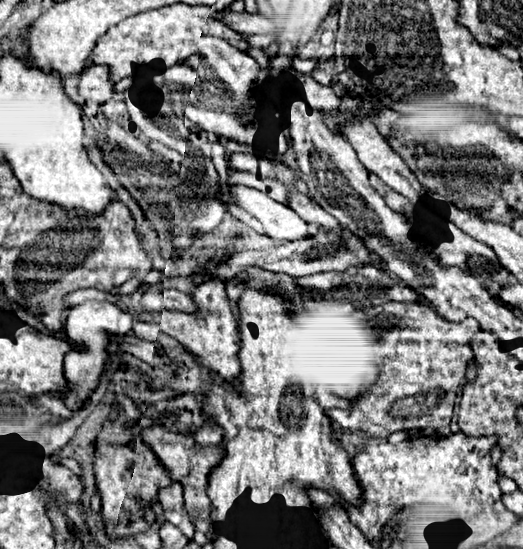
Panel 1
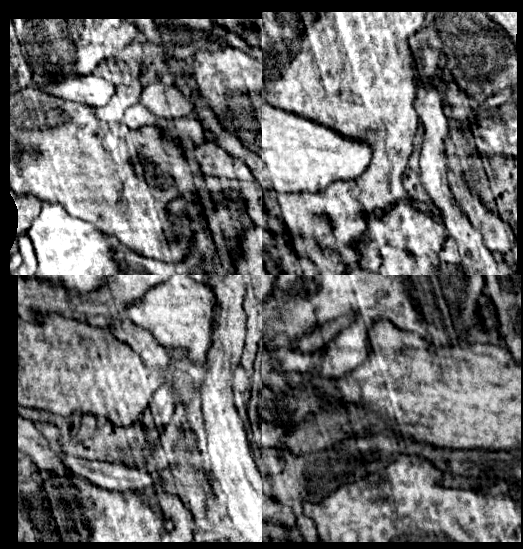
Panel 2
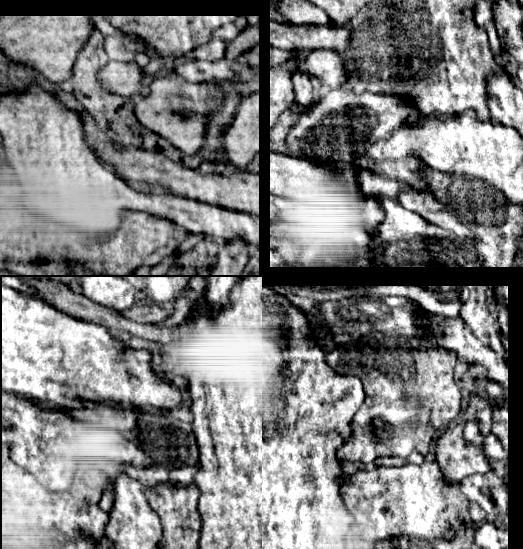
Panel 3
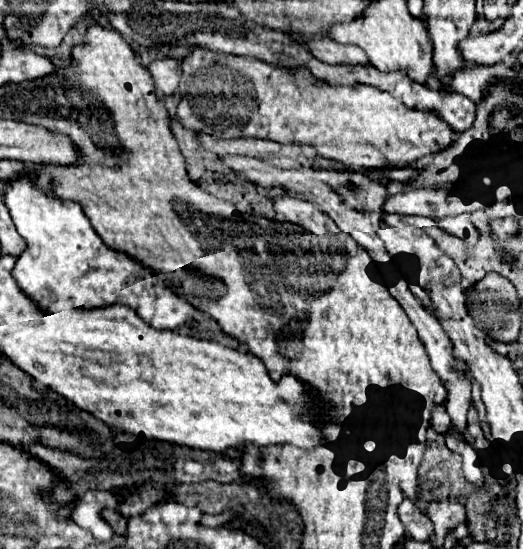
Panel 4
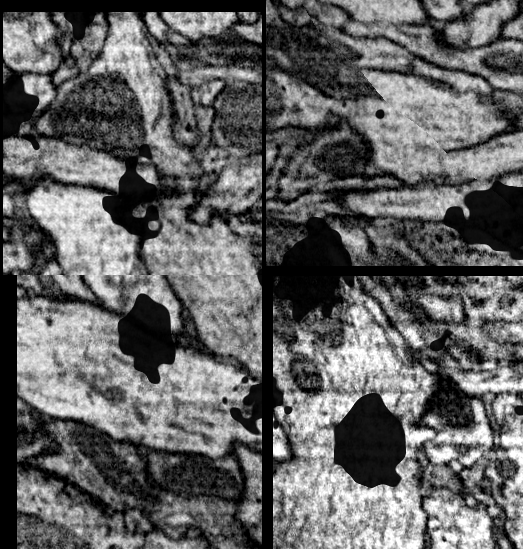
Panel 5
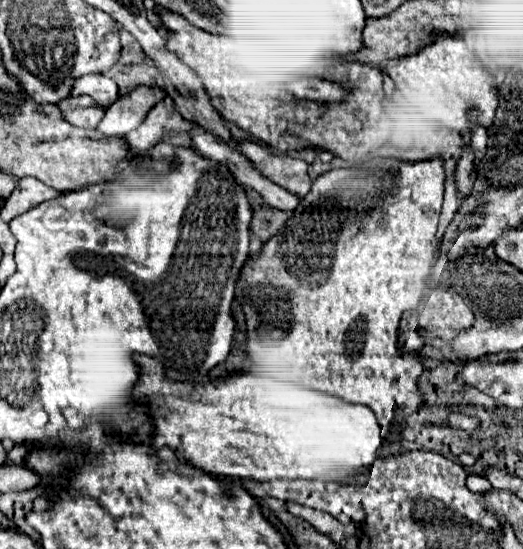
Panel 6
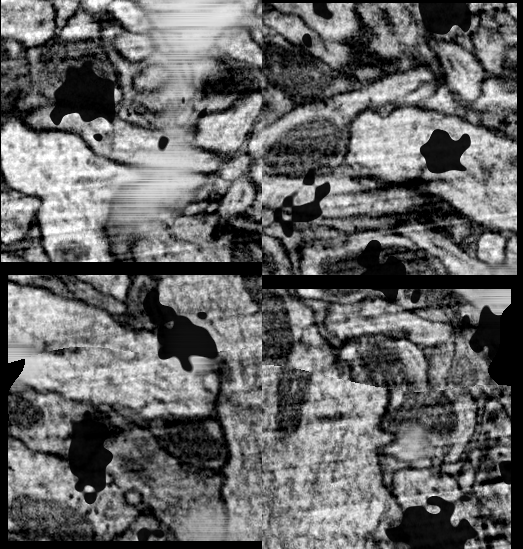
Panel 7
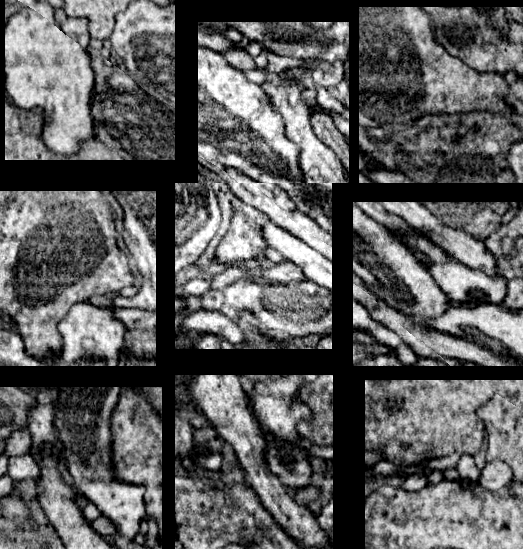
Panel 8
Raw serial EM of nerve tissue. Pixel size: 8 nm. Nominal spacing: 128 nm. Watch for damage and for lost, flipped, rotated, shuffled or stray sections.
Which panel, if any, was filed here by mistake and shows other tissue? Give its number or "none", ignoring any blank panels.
none

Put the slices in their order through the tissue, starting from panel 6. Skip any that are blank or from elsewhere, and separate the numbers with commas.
6, 2, 4, 5, 7, 3, 1, 8

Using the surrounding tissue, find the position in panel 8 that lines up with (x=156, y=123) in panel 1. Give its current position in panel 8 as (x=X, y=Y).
(x=152, y=73)

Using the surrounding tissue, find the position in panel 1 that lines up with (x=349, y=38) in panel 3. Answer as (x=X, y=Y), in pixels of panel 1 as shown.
(x=345, y=29)

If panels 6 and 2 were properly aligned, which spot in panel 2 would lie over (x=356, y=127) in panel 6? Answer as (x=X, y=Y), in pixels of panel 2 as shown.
(x=118, y=380)

